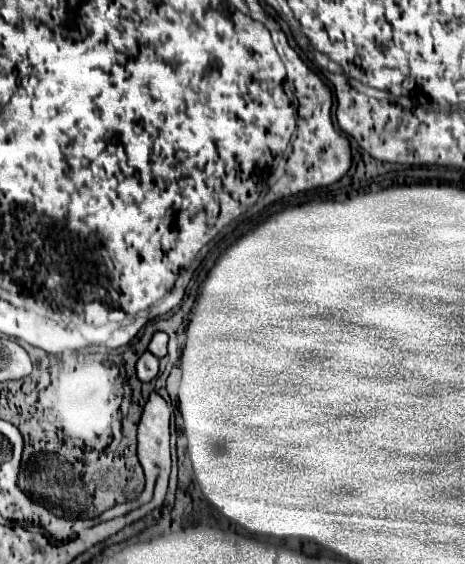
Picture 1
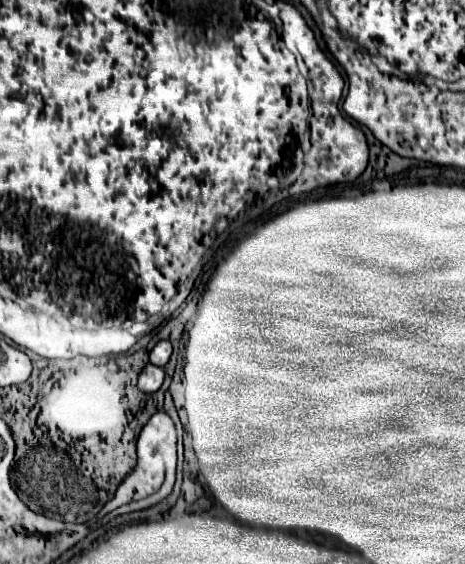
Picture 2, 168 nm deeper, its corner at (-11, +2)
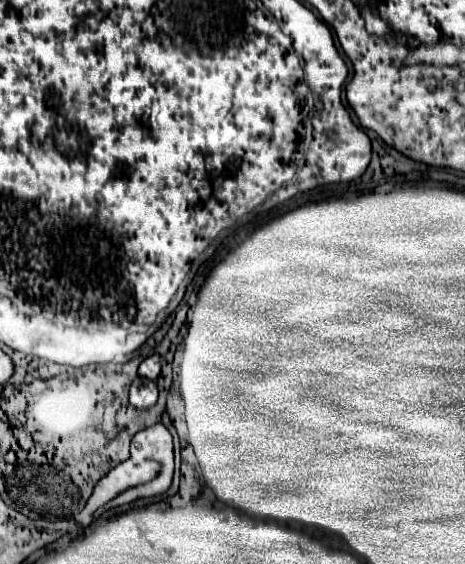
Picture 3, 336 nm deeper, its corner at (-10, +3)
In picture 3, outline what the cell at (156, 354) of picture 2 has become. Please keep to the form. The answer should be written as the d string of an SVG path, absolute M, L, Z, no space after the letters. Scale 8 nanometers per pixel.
M150 355L148 359L144 359L144 361L140 363L138 375L144 377L144 379L156 381L158 375L160 375L160 357L158 357L158 355Z

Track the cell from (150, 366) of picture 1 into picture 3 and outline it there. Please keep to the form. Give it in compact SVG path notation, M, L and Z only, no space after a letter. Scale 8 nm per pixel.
M136 377L130 385L130 405L136 409L148 409L156 403L158 399L158 389L156 383L150 379Z

